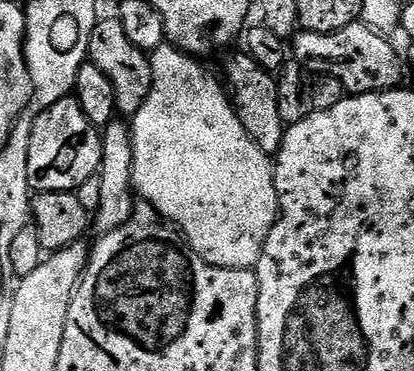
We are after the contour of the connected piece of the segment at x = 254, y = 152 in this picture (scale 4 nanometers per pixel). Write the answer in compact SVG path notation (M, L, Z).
M165 43L151 50L152 86L146 103L131 118L132 184L137 194L152 205L175 228L184 234L206 263L227 269L252 269L264 250L266 239L280 213L280 196L276 193L274 165L246 135L246 127L236 114L225 86L220 85L199 65L195 56Z

